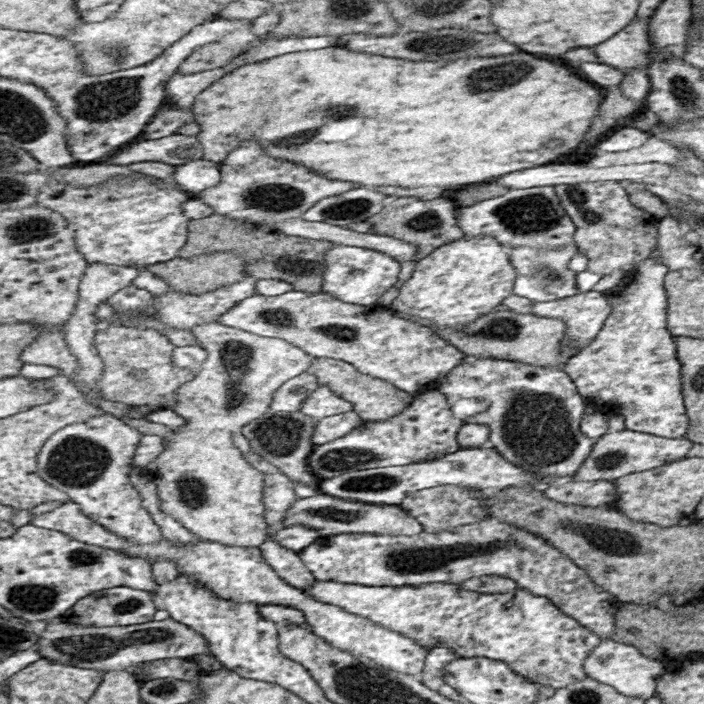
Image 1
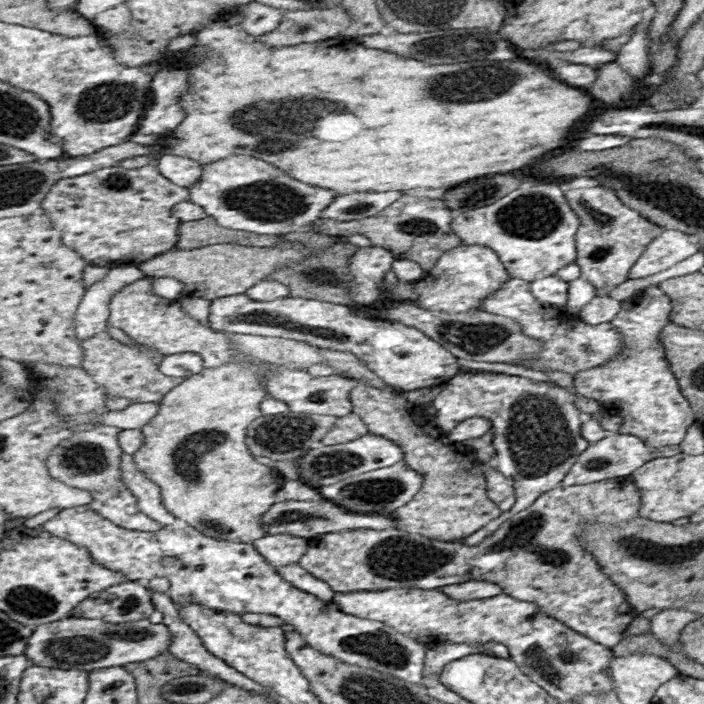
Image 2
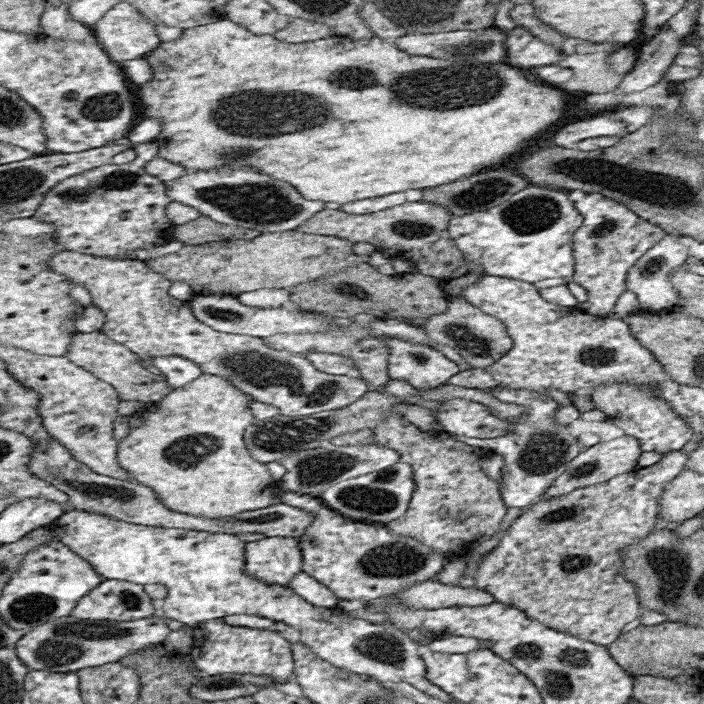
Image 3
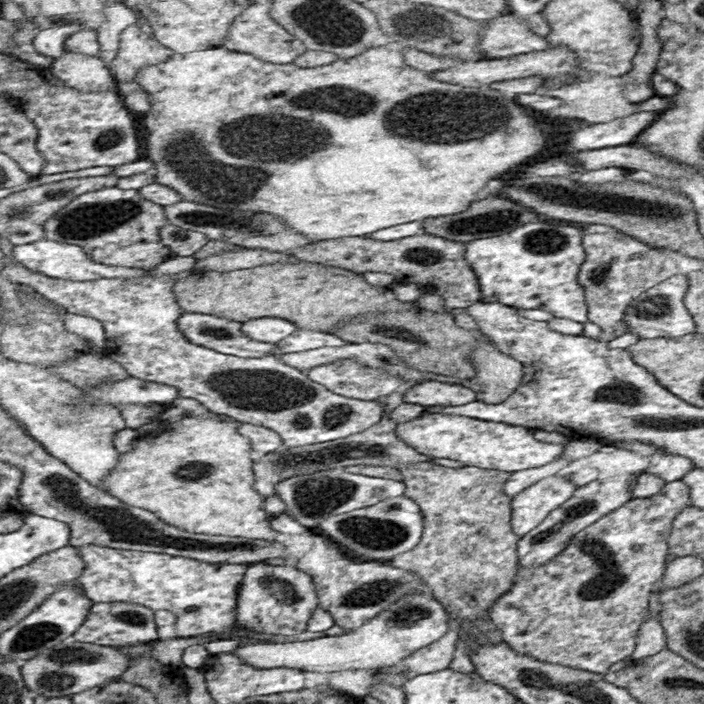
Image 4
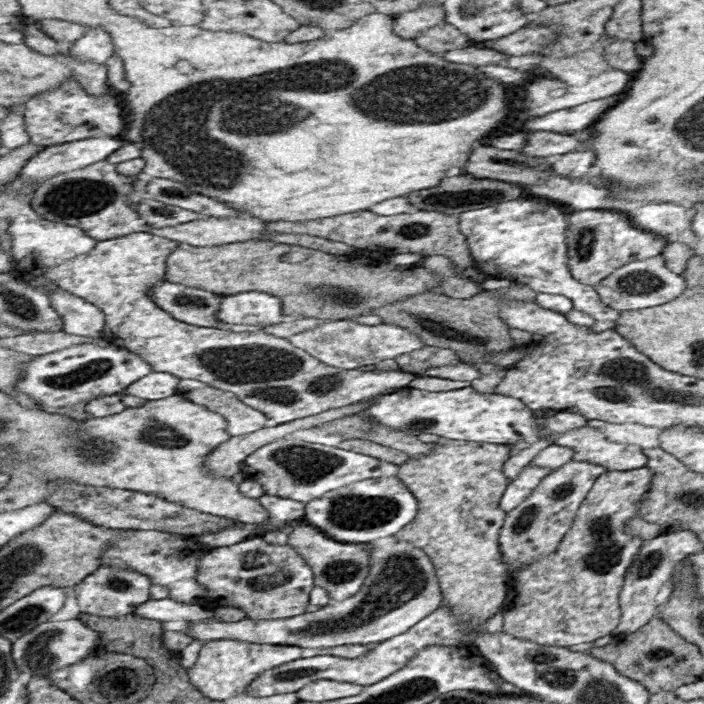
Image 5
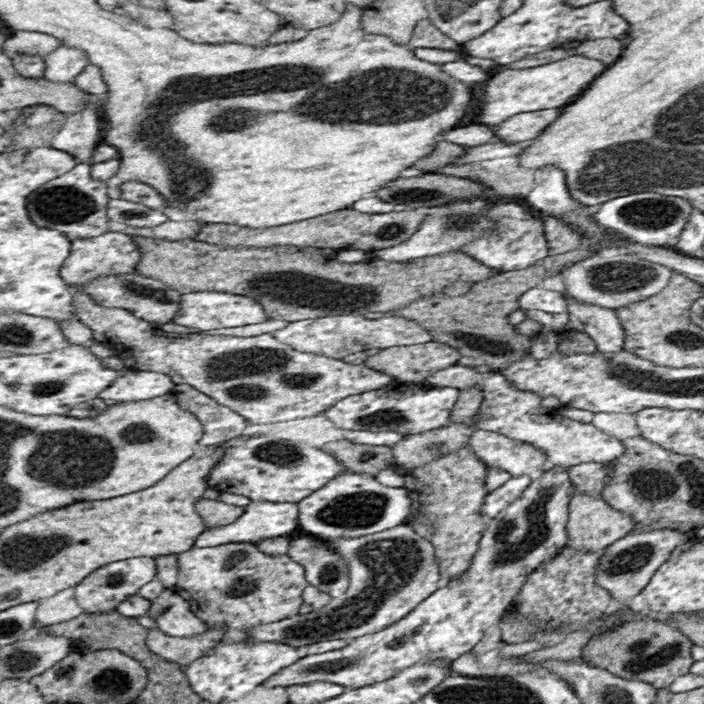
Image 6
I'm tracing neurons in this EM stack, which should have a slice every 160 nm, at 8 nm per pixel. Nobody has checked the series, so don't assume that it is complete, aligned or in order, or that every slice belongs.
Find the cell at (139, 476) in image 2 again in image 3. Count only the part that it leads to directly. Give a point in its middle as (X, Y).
(81, 411)

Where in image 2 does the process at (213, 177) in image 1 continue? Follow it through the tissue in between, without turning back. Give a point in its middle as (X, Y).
(184, 172)

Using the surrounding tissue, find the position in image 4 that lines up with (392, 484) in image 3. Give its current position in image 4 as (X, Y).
(400, 511)

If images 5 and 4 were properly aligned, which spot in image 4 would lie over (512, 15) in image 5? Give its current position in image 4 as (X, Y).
(524, 43)

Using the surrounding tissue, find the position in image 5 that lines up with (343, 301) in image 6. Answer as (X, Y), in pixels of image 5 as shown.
(359, 303)

